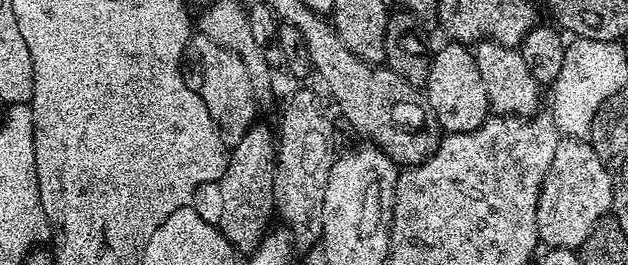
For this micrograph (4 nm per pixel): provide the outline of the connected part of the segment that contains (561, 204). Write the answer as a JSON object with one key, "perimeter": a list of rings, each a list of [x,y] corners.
{"perimeter":[[[561,138],[558,149],[554,149],[554,161],[550,161],[536,206],[541,244],[549,248],[578,249],[582,241],[590,237],[590,229],[594,229],[594,225],[611,211],[612,175],[591,142],[588,139]]]}

